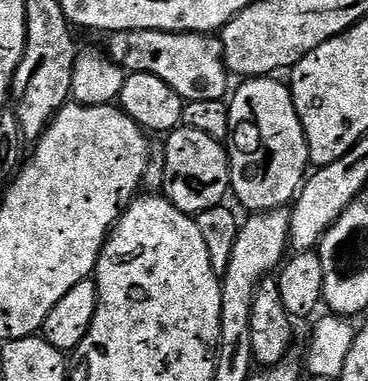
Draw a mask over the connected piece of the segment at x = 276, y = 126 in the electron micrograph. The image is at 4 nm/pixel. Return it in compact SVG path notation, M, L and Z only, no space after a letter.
M256 76L242 81L243 84L230 97L229 110L229 155L231 157L230 191L248 209L248 213L271 212L274 208L290 205L299 195L311 164L311 151L301 126L301 118L295 109L290 87L279 78Z

